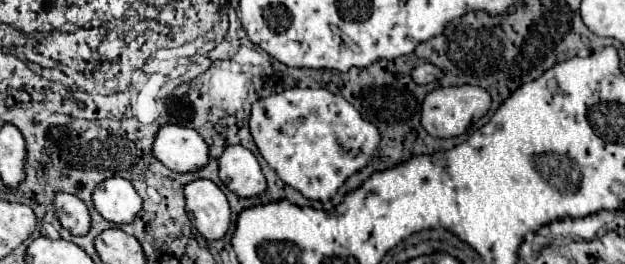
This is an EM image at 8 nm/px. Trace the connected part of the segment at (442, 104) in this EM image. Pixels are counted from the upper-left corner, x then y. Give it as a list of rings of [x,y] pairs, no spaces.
[[[439,86],[429,92],[421,106],[421,124],[427,134],[435,138],[453,138],[461,136],[471,122],[477,122],[489,110],[491,98],[487,90],[479,86]]]

